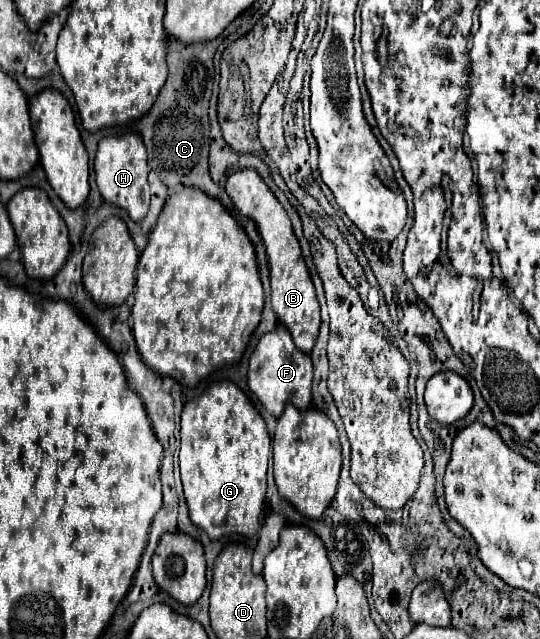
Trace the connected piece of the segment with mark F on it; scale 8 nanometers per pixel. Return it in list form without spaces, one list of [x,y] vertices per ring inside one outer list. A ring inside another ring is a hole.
[[[277,324],[275,330],[261,336],[257,348],[249,356],[249,388],[261,400],[261,404],[273,414],[281,416],[285,404],[293,404],[299,410],[311,408],[311,380],[313,380],[313,364],[311,358],[301,352],[291,338],[287,326]]]

